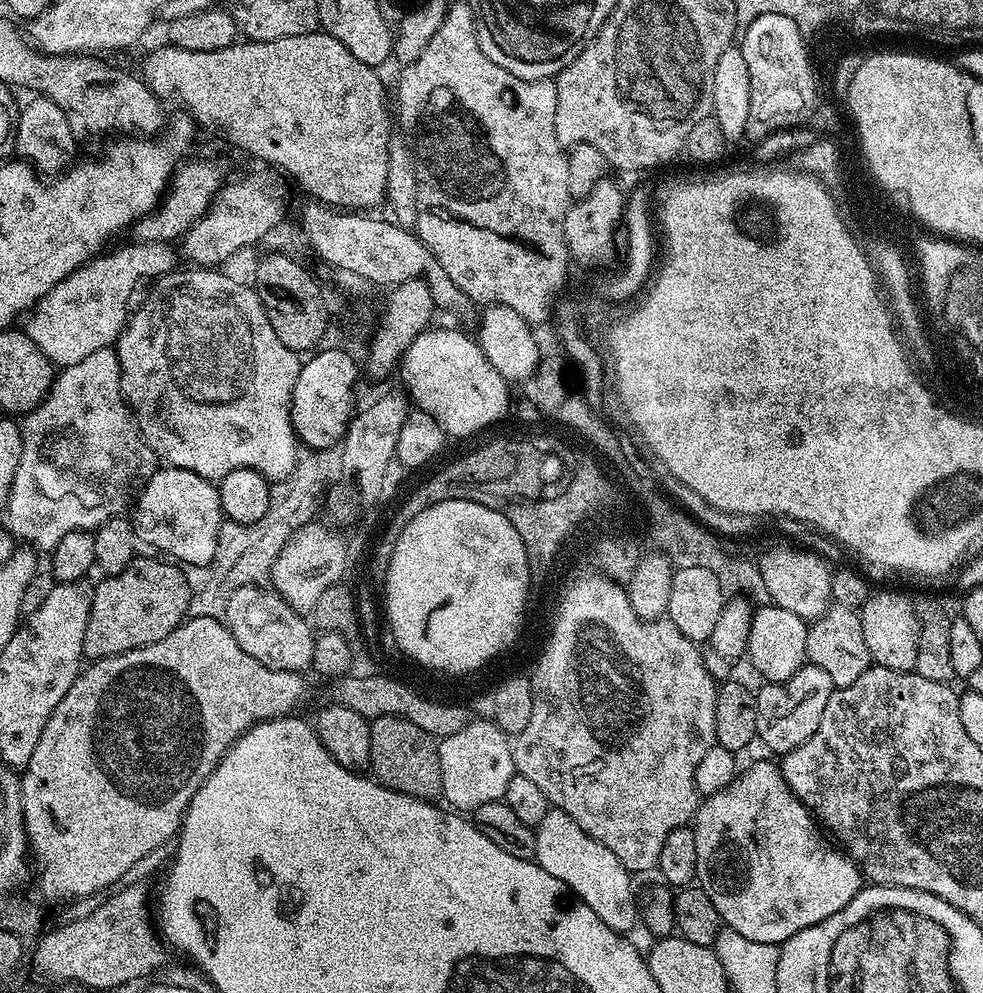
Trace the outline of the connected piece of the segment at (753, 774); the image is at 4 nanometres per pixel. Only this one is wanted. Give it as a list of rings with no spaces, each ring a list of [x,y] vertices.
[[[760,760],[757,764],[750,765],[745,772],[743,769],[743,771],[737,774],[730,782],[730,786],[718,790],[718,794],[707,797],[696,810],[694,829],[697,838],[695,879],[698,881],[699,887],[704,889],[704,893],[716,903],[717,908],[721,910],[736,908],[737,914],[744,916],[742,930],[746,934],[746,938],[751,938],[753,942],[766,942],[767,944],[775,944],[777,946],[783,944],[785,940],[789,940],[794,934],[798,934],[818,922],[830,918],[830,914],[838,914],[838,910],[842,910],[842,906],[846,906],[846,902],[850,902],[850,898],[857,896],[862,887],[862,877],[859,868],[856,867],[856,863],[850,859],[847,852],[837,847],[825,835],[816,817],[809,812],[807,806],[790,790],[786,778],[780,773],[779,767],[775,763],[767,764],[766,761]]]

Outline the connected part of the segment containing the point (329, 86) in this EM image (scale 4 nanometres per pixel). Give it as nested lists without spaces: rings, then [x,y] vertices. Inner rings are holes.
[[[317,30],[310,34],[298,34],[294,38],[278,38],[274,42],[258,42],[253,40],[251,42],[237,42],[232,44],[229,48],[223,48],[222,50],[214,50],[213,52],[199,52],[198,50],[182,50],[181,48],[173,48],[171,46],[163,46],[164,48],[156,48],[148,57],[144,60],[144,72],[142,71],[142,79],[153,92],[156,93],[157,97],[165,98],[164,96],[177,96],[182,103],[185,104],[187,115],[191,116],[193,121],[197,125],[200,124],[204,128],[209,128],[216,136],[221,136],[224,140],[229,140],[236,148],[241,148],[244,152],[249,152],[256,160],[261,160],[264,164],[273,164],[276,168],[281,168],[284,172],[289,172],[294,179],[300,183],[300,188],[304,192],[309,192],[313,201],[321,204],[328,205],[333,210],[376,210],[381,207],[384,203],[384,191],[386,190],[386,172],[388,170],[388,145],[393,139],[392,128],[394,132],[394,124],[388,121],[388,112],[390,116],[390,108],[384,105],[384,84],[380,81],[380,72],[377,69],[366,66],[362,62],[358,62],[358,58],[354,58],[354,54],[350,54],[350,50],[346,50],[346,46],[342,46],[342,42],[338,42],[338,38],[334,38],[330,33],[323,30]]]

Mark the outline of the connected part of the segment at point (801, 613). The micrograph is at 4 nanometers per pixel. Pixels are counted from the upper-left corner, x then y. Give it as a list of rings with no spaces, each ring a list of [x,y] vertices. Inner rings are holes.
[[[780,544],[777,548],[766,549],[758,558],[759,570],[762,580],[766,584],[768,600],[778,605],[782,610],[790,610],[790,614],[798,614],[798,618],[802,618],[805,622],[811,622],[817,620],[822,614],[826,614],[826,610],[834,603],[830,590],[833,569],[830,567],[829,561],[824,559],[820,553],[801,546],[790,547],[792,548]]]

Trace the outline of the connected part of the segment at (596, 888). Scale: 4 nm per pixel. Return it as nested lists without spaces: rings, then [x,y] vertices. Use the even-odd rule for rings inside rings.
[[[551,807],[546,817],[534,830],[536,863],[548,874],[558,878],[570,892],[590,906],[602,922],[621,934],[631,933],[640,912],[634,900],[630,873],[618,858],[596,839],[591,838],[568,814],[560,808]]]

